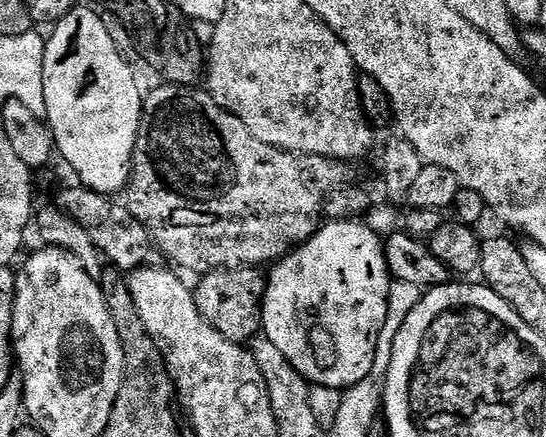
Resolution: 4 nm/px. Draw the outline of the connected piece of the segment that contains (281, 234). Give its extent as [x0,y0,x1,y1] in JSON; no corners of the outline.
[127,85,346,273]

